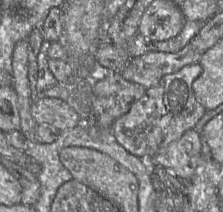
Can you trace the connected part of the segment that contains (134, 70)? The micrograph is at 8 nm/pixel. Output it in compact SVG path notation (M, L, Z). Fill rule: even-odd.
M188 43L176 52L150 51L132 57L121 71L124 79L143 85L149 89L167 74L177 72L182 67L197 63L204 52L200 52Z

